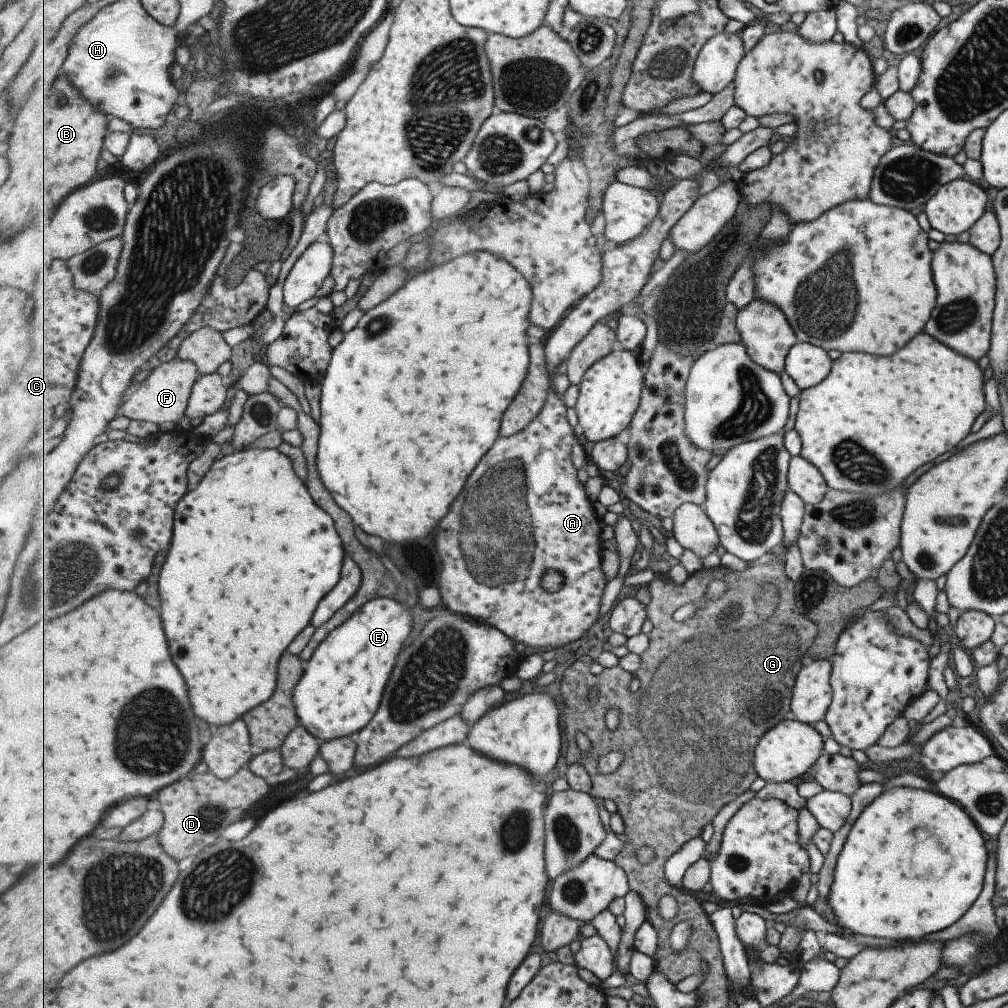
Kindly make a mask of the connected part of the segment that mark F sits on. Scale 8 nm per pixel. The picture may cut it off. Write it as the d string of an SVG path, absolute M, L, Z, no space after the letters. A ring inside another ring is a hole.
M177 358L172 362L161 364L161 366L150 372L150 375L141 383L141 386L122 405L120 416L126 416L131 421L139 420L139 422L152 422L155 424L173 422L177 426L178 422L186 416L193 387L196 386L200 376L197 364L191 362L191 360Z

